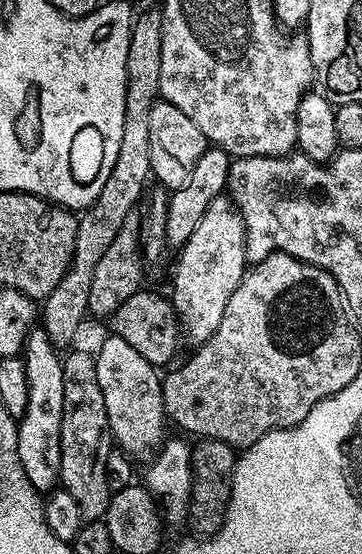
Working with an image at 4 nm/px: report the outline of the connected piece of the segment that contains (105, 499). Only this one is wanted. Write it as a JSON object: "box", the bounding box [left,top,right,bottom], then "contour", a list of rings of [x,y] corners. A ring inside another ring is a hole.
{"box":[61,348,111,519],"contour":[[[73,348],[64,355],[63,368],[63,424],[61,425],[61,481],[64,493],[79,504],[82,519],[104,519],[109,510],[111,491],[107,480],[107,456],[111,449],[111,435],[107,420],[107,404],[103,404],[103,392],[97,383],[97,359],[92,353]]]}

